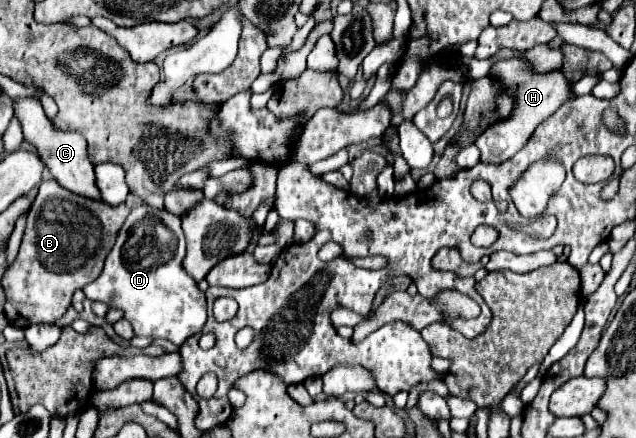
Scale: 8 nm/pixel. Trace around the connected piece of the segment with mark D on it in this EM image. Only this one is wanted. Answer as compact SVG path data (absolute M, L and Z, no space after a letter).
M139 205L131 209L129 217L125 219L123 227L117 233L117 241L105 259L103 273L83 287L83 293L91 301L105 301L111 307L121 307L125 311L125 319L133 325L137 337L159 337L167 339L175 345L181 345L187 337L201 333L205 319L207 319L207 305L205 293L199 291L197 283L183 271L181 261L185 257L185 235L181 231L181 219L165 209Z

